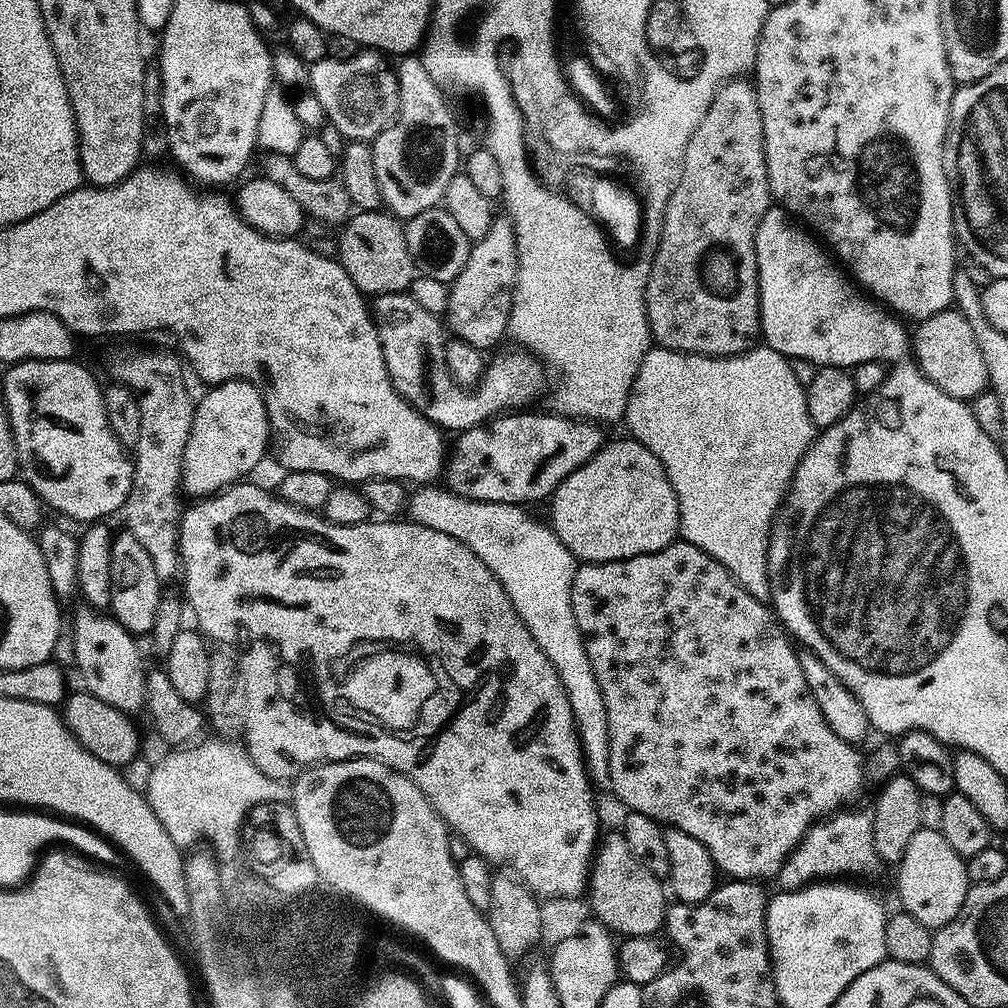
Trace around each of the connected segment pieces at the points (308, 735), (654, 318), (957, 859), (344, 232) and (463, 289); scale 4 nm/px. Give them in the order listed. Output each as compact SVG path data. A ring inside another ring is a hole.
M237 482L230 488L225 488L222 492L217 492L215 496L197 499L195 502L183 509L180 517L180 563L182 565L182 580L184 576L184 592L188 595L186 599L187 607L196 615L199 631L203 633L209 641L221 640L221 645L231 646L238 653L238 663L240 665L240 678L246 686L246 722L242 735L243 743L248 749L248 756L262 770L262 774L270 774L270 778L291 781L300 775L306 766L315 766L334 760L347 760L349 758L371 758L380 760L384 764L389 764L396 772L401 772L409 780L414 781L422 790L422 794L432 804L432 809L440 815L441 820L453 833L461 835L466 840L471 851L475 855L484 857L489 862L501 860L504 864L509 864L511 871L523 883L527 884L531 892L536 893L537 897L579 897L588 887L590 879L590 869L592 866L592 857L595 856L598 847L598 837L601 835L600 824L596 821L596 804L592 801L593 781L588 774L588 766L584 762L584 751L580 745L580 736L576 732L576 719L570 710L570 698L566 696L566 690L562 686L562 678L558 678L558 670L542 654L538 642L530 634L530 630L522 622L520 615L514 610L506 590L498 582L498 578L462 542L450 538L450 534L442 534L438 530L430 530L421 524L405 522L405 524L396 524L400 522L380 522L384 524L375 524L369 522L366 524L355 524L354 526L338 526L325 520L323 515L317 514L312 510L305 510L296 507L295 504L288 504L280 499L279 495L267 492L264 488L259 488L256 484L249 482Z
M737 78L726 80L716 91L716 97L710 102L702 122L698 122L698 130L690 134L690 142L686 142L684 159L680 165L680 177L676 180L674 190L664 207L664 220L660 224L660 241L656 247L656 257L650 270L650 278L646 286L644 309L648 315L648 331L651 339L659 347L669 348L675 352L689 352L699 356L737 356L757 347L761 339L760 330L760 275L756 261L756 231L758 222L766 214L773 203L768 171L766 170L766 154L764 153L764 135L762 134L762 114L756 101L756 86L751 79Z
M921 826L918 834L910 838L910 847L900 860L900 900L903 911L908 912L927 928L937 929L950 923L962 906L970 887L968 865L935 827Z
M384 210L357 211L348 217L348 223L339 232L338 259L358 291L375 298L411 289L418 273L410 258L410 246L406 246L404 224L397 217Z
M496 218L493 219L490 230L481 238L481 240L475 241L468 249L468 257L466 258L466 266L462 266L462 270L458 274L458 278L453 280L448 289L448 310L446 313L446 324L452 327L451 335L455 339L461 340L462 342L470 342L470 346L481 350L489 350L488 348L495 349L500 339L505 339L508 330L508 319L510 318L510 310L512 309L512 292L516 288L516 235L512 229L512 222L507 218Z

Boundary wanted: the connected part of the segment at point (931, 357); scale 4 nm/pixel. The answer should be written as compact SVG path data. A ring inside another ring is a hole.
M956 311L939 312L919 321L915 325L916 336L914 332L910 348L914 353L914 363L923 370L926 378L930 378L930 382L934 382L934 386L938 386L938 390L950 394L955 400L970 402L988 388L988 375L982 350L978 350L967 315Z

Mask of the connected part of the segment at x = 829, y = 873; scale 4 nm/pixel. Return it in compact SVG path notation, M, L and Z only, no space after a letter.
M852 806L847 810L832 813L831 816L810 826L810 830L798 842L798 846L788 856L778 877L779 887L784 890L803 888L809 882L828 882L833 878L860 878L856 876L872 876L882 868L880 855L874 850L874 822L872 813L866 807Z

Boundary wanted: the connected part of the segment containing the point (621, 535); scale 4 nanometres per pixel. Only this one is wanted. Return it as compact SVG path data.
M634 438L628 440L612 440L609 439L603 448L590 457L582 466L578 466L578 470L574 470L565 478L560 485L556 487L555 492L550 497L550 505L552 504L552 520L550 519L550 527L555 532L557 538L565 544L573 557L580 562L603 562L606 560L628 560L631 556L641 556L647 552L657 552L662 550L667 544L673 543L677 539L680 530L680 507L676 501L676 495L672 489L672 484L668 480L666 470L662 466L662 462L658 462L658 458L646 446L642 446Z

